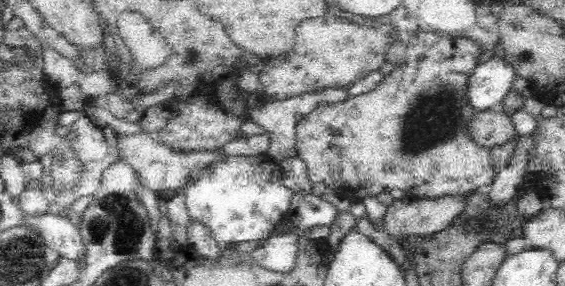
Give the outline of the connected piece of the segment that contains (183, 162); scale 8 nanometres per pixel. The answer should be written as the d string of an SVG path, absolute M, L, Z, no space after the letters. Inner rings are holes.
M148 131L129 135L117 134L116 137L121 160L137 172L140 185L152 190L159 200L166 199L168 201L171 199L179 187L188 185L201 168L217 157L213 151L201 151L201 153L199 151L197 153L183 150L174 151Z

